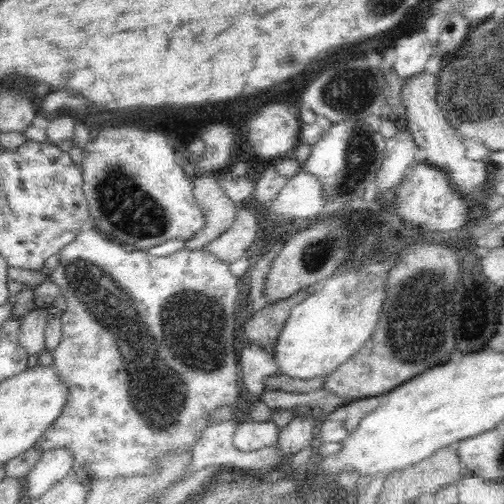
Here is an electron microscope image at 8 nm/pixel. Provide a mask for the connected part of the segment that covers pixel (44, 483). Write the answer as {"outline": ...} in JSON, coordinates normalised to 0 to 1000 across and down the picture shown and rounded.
{"outline":[[[91,893],[79,903],[63,933],[50,944],[54,988],[79,988],[95,968],[115,960],[143,925],[143,905],[135,893]]]}

